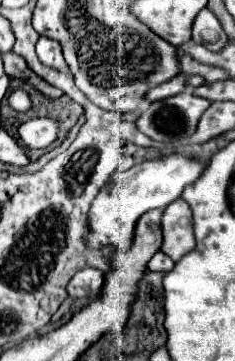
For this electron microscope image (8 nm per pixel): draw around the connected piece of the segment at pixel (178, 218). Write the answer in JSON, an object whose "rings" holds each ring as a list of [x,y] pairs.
{"rings":[[[182,199],[170,203],[162,215],[162,229],[164,241],[162,251],[172,259],[178,261],[182,255],[194,249],[194,229],[192,229],[192,215],[190,207]]]}

